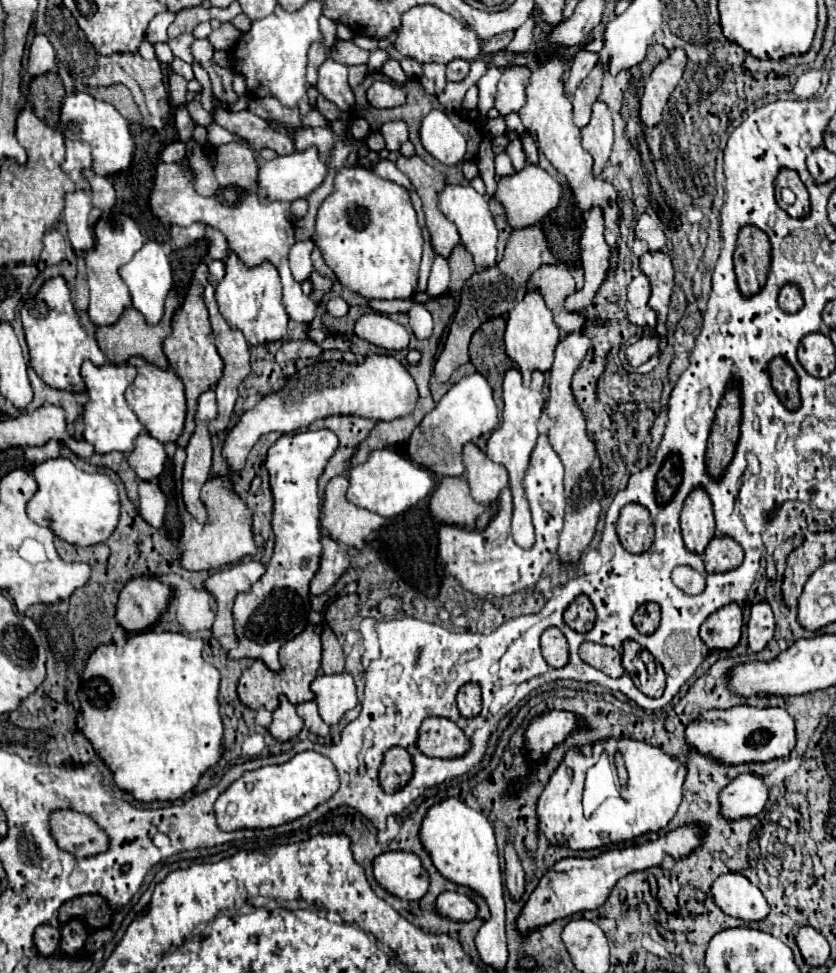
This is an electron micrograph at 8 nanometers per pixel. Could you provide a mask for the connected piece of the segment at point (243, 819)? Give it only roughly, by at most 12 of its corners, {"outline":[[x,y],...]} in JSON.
{"outline":[[326,756],[246,772],[214,804],[224,832],[302,818],[338,790]]}

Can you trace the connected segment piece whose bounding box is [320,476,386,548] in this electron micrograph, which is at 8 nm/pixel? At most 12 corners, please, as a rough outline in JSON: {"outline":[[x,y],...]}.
{"outline":[[348,478],[328,482],[320,526],[362,548],[386,520],[346,500]]}

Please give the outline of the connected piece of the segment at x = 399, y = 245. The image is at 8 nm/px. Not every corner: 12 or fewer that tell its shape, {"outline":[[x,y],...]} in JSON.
{"outline":[[342,166],[314,242],[364,298],[410,298],[424,238],[408,190]]}

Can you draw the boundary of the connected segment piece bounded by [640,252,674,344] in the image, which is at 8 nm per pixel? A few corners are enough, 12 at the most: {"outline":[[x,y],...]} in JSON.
{"outline":[[664,252],[640,256],[652,292],[648,306],[658,314],[654,334],[664,344],[668,302],[674,288],[672,262]]}

